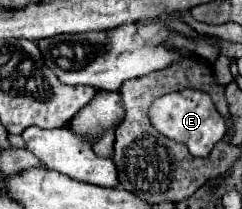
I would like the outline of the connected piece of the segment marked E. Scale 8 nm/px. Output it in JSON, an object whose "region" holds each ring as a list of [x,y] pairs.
{"region":[[[184,89],[178,93],[168,93],[164,97],[158,97],[150,107],[150,119],[152,125],[162,135],[186,145],[192,157],[208,157],[214,145],[226,135],[224,117],[216,111],[210,95],[196,89]]]}

